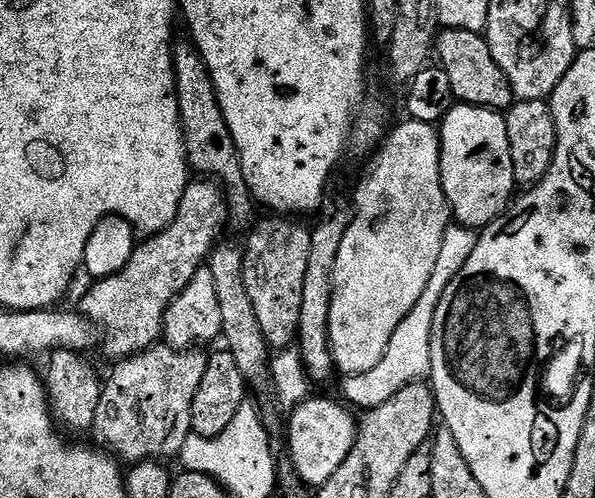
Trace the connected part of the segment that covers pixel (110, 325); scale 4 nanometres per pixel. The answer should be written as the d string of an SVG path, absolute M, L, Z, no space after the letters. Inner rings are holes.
M210 177L192 178L183 190L181 205L171 224L163 231L144 238L136 246L133 257L129 257L129 265L125 265L125 269L113 273L107 279L97 279L90 284L92 287L84 293L77 311L101 336L101 347L103 343L103 351L111 358L111 361L131 358L135 354L156 346L163 339L163 322L169 305L181 293L181 289L185 289L185 285L193 281L199 268L210 260L212 251L220 242L219 234L223 231L223 221L227 221L228 217L225 195L220 184Z

